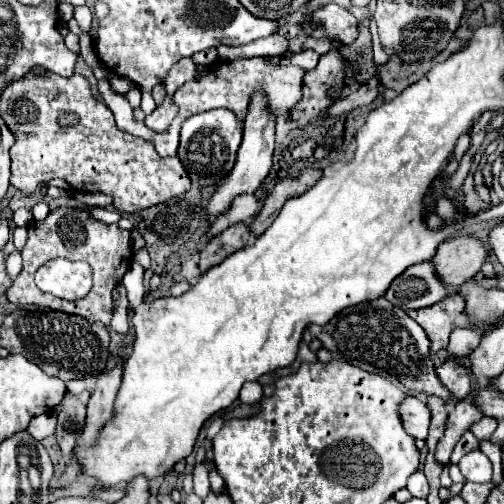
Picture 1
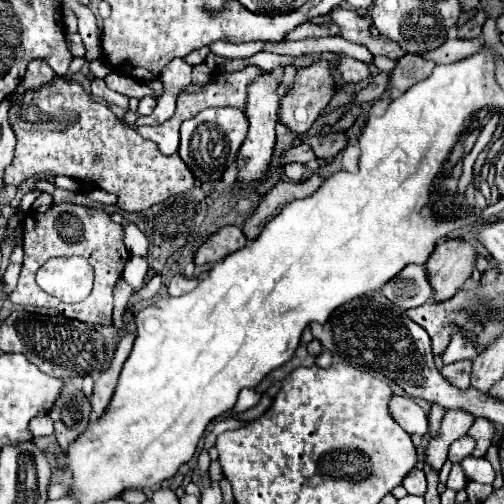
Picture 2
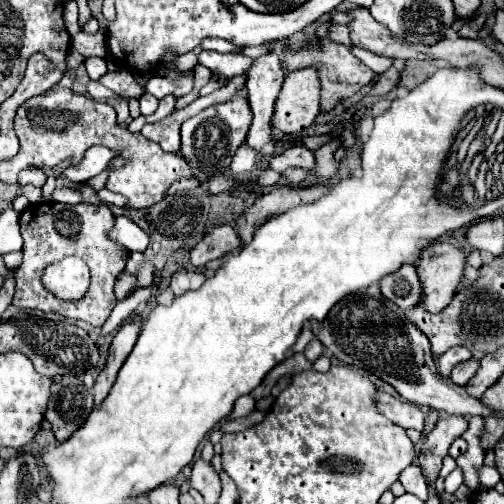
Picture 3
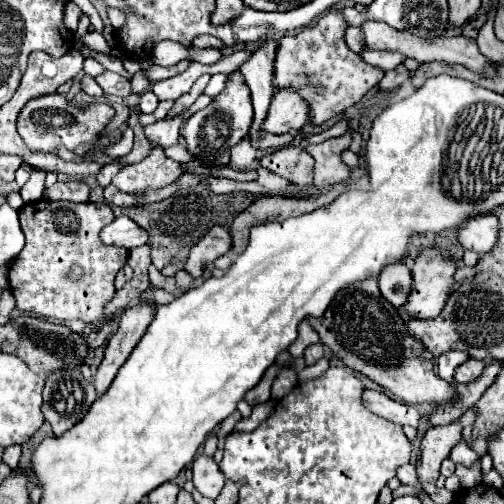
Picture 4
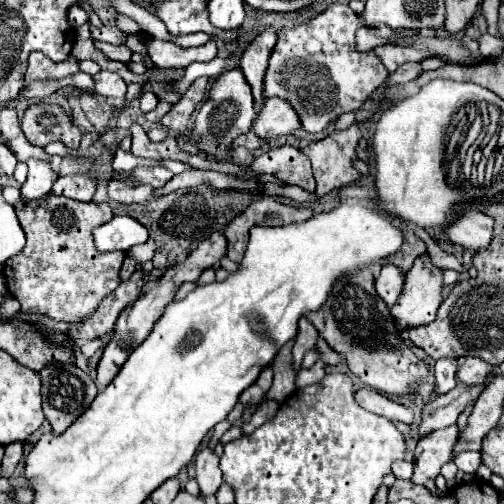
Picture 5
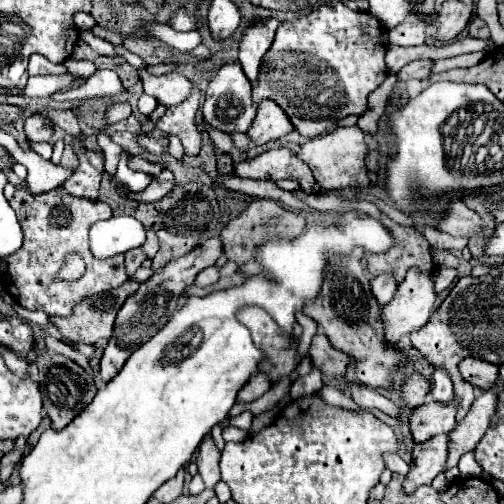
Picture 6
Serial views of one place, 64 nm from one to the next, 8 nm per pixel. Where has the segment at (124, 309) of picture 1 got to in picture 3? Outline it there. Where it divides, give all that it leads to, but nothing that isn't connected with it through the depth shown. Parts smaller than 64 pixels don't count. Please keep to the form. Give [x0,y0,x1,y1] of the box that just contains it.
[116,270,136,300]

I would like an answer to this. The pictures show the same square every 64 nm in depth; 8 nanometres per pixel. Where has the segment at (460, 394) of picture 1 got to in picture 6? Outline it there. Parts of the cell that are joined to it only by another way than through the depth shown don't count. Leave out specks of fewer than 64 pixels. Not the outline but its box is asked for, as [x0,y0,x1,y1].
[460,358,498,390]

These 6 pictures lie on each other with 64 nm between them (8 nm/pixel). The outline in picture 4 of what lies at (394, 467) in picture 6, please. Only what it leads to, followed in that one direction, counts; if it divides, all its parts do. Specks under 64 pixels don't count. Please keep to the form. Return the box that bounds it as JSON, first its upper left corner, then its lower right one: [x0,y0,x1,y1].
[396,464,422,490]

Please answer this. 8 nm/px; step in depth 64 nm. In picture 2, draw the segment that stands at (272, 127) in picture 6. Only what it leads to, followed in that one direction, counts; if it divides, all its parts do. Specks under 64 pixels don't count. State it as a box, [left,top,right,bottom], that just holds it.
[278,60,336,134]

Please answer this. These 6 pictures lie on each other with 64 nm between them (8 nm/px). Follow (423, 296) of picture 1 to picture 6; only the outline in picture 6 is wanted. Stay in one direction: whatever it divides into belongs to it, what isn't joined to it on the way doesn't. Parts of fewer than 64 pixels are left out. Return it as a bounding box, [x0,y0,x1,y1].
[370,274,398,306]

